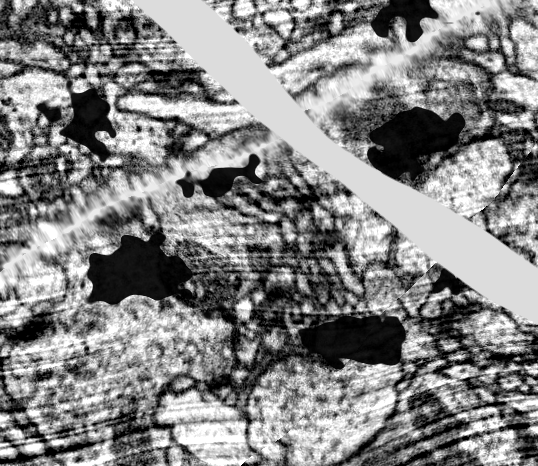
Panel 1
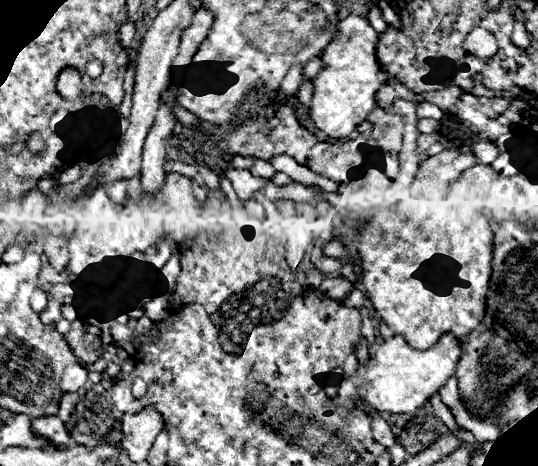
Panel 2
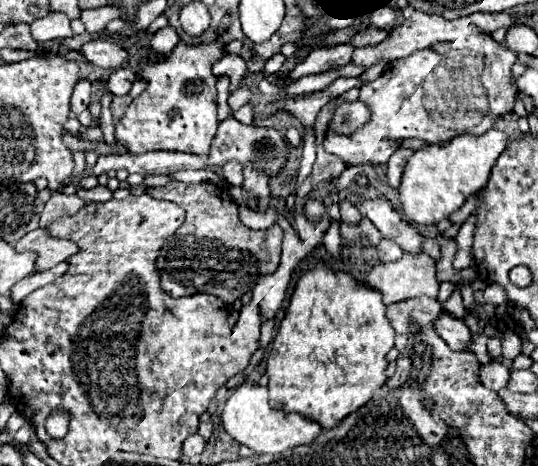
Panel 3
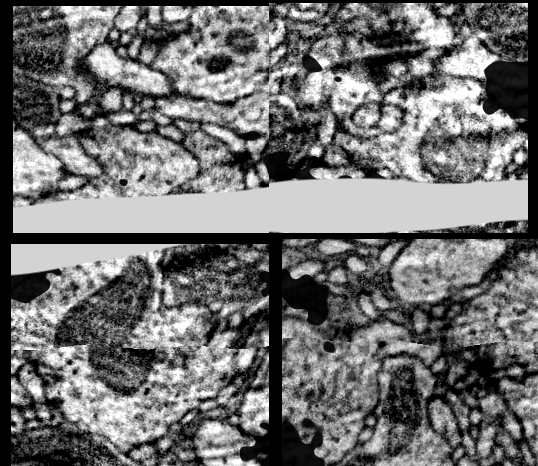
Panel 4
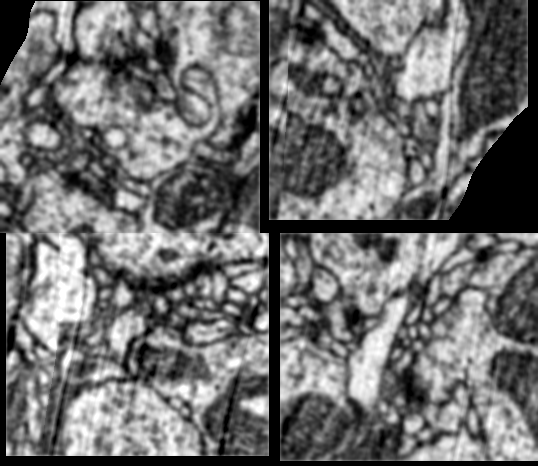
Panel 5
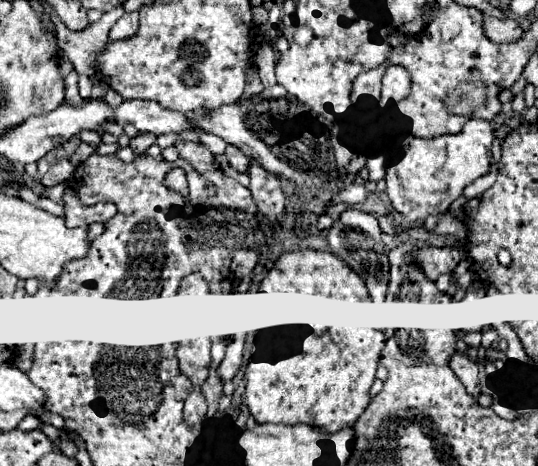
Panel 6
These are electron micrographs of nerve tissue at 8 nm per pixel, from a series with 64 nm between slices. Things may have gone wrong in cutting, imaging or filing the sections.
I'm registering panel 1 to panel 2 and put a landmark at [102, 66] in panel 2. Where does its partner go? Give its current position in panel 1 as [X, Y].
[308, 5]

